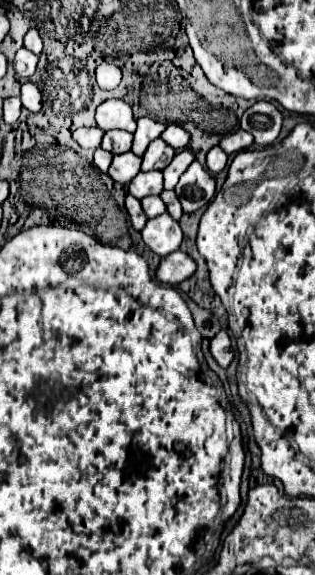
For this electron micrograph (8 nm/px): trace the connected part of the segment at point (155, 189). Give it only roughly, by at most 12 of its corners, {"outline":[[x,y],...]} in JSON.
{"outline":[[162,171],[138,173],[130,195],[144,199],[162,193]]}

